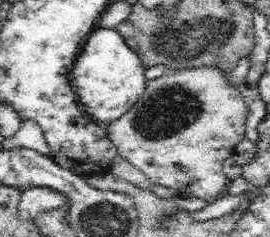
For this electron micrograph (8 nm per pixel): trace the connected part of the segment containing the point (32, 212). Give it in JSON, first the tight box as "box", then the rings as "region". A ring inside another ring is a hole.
{"box":[18,187,68,220],"region":[[[36,187],[22,191],[20,204],[18,204],[18,217],[20,219],[34,220],[39,212],[55,208],[68,209],[68,197],[62,191],[50,187]]]}

